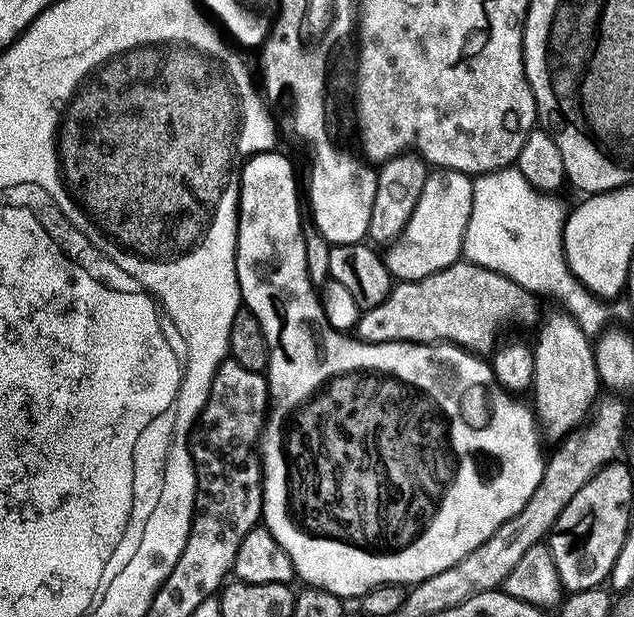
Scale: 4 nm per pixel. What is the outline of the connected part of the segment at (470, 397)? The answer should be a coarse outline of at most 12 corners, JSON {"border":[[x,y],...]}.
{"border":[[287,155],[241,168],[232,361],[261,516],[343,600],[431,580],[543,484],[459,346],[331,328]]}

